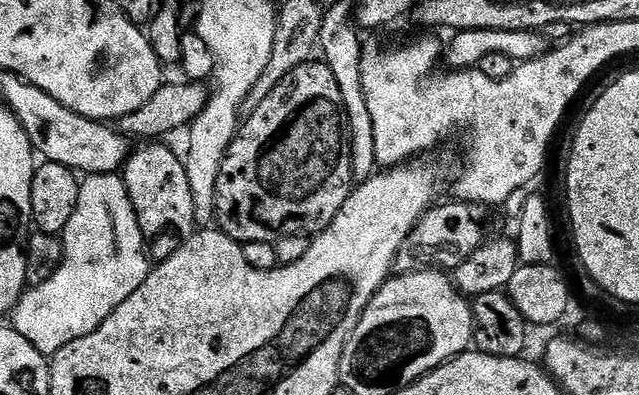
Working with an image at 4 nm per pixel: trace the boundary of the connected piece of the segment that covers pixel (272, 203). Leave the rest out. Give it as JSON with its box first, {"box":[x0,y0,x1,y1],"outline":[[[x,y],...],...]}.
{"box":[214,60,354,244],"outline":[[[311,60],[300,64],[292,72],[288,72],[288,76],[284,76],[284,80],[280,80],[280,84],[276,84],[276,88],[272,88],[272,92],[268,92],[268,96],[264,96],[264,100],[260,100],[258,107],[249,111],[239,125],[238,135],[231,140],[228,152],[224,156],[224,164],[220,168],[220,180],[216,180],[216,200],[214,201],[216,226],[229,238],[234,238],[243,244],[248,242],[275,243],[284,236],[300,236],[301,234],[317,236],[329,228],[332,220],[336,220],[340,208],[344,208],[344,200],[348,200],[354,185],[348,112],[344,108],[344,96],[340,96],[340,88],[336,84],[336,76],[332,76],[332,68],[328,68],[325,61]]]}

